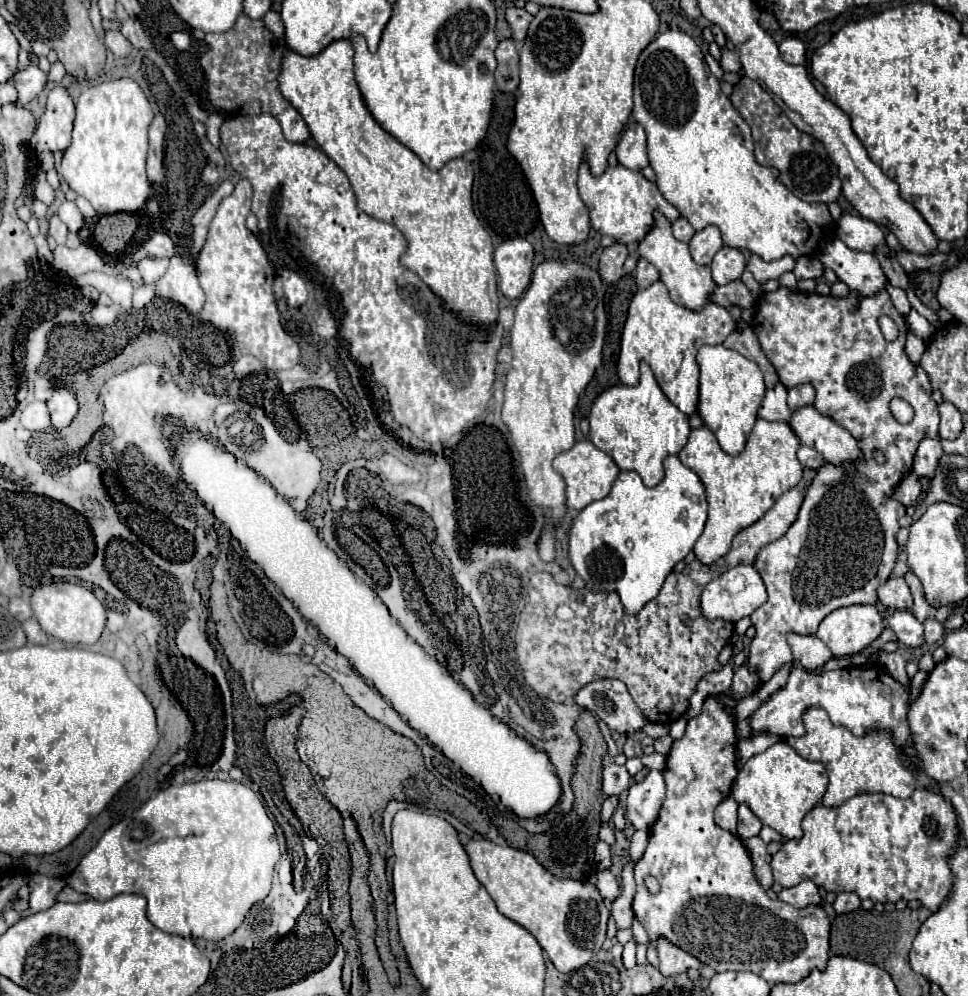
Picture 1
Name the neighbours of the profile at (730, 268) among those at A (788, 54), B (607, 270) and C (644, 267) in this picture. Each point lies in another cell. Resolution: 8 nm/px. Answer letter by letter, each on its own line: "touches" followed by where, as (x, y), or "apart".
A: apart
B: apart
C: apart

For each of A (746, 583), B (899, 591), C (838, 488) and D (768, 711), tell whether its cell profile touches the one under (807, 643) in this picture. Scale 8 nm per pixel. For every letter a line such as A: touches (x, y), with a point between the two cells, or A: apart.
A: apart
B: apart
C: touches (797, 633)
D: touches (807, 670)

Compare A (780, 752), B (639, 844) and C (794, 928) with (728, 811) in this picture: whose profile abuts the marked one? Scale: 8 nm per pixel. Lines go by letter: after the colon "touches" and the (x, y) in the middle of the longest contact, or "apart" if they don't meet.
A: touches (733, 798)
B: apart
C: touches (715, 821)

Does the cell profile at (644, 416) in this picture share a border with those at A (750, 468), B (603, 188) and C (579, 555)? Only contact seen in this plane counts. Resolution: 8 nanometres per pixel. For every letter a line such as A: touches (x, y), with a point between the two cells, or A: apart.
A: touches (685, 442)
B: apart
C: touches (641, 478)

